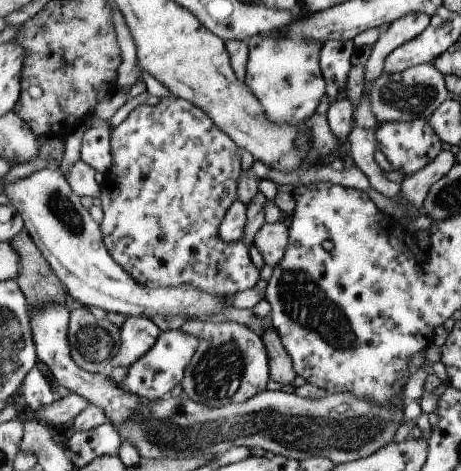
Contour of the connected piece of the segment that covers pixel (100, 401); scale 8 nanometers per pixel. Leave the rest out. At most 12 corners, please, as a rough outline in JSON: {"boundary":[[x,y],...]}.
{"boundary":[[32,307],[40,360],[119,428],[149,399],[74,361],[71,312]]}

